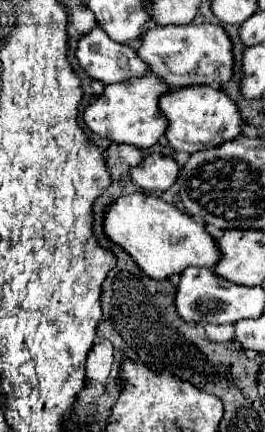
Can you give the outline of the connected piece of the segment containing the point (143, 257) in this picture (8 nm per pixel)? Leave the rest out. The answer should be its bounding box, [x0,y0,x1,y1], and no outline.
[104,193,220,279]

